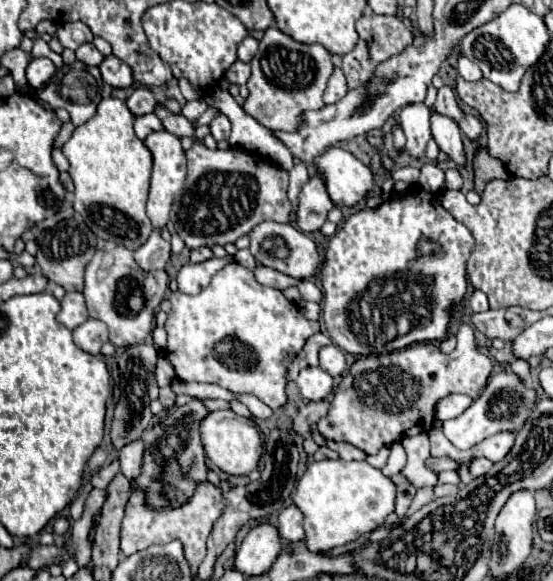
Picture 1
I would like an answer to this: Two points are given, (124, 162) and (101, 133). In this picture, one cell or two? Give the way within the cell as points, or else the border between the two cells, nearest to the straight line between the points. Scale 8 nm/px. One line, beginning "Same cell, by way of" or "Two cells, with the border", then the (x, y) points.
Same cell, by way of (122, 144)

